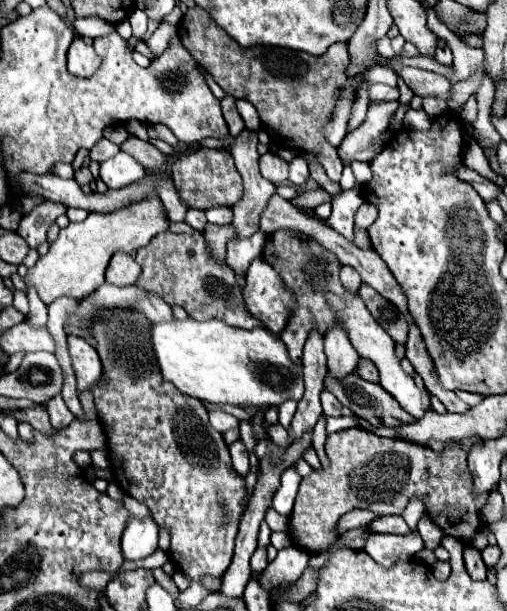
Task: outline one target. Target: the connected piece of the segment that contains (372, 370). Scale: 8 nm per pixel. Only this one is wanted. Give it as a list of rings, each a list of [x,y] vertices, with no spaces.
[[[360,361],[360,365],[358,365],[358,375],[362,377],[362,379],[366,379],[366,381],[372,381],[372,383],[378,383],[378,369],[376,369],[376,365],[374,363],[370,363],[370,361]]]

